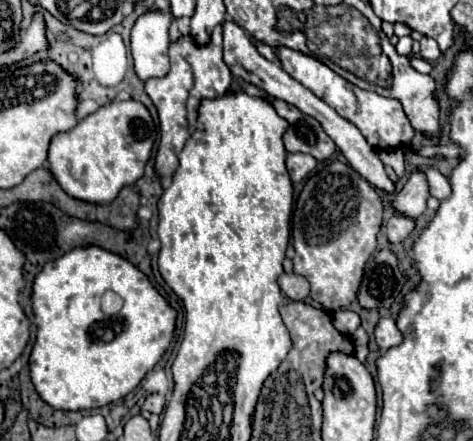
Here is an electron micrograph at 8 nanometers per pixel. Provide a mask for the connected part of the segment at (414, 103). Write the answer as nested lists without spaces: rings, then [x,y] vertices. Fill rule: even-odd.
[[[378,34],[381,38],[381,47],[384,50],[384,54],[388,54],[390,62],[392,62],[392,86],[388,90],[380,90],[380,86],[376,86],[365,81],[362,78],[358,78],[353,73],[344,70],[339,67],[339,75],[350,83],[367,90],[373,90],[382,94],[382,96],[390,96],[390,98],[398,98],[404,106],[404,112],[410,120],[410,124],[414,126],[414,130],[420,130],[420,132],[426,132],[426,134],[438,134],[438,102],[434,100],[432,92],[434,92],[434,80],[428,76],[428,74],[418,74],[410,64],[408,64],[408,58],[406,56],[398,56],[394,46],[390,44],[389,38],[385,34]]]

